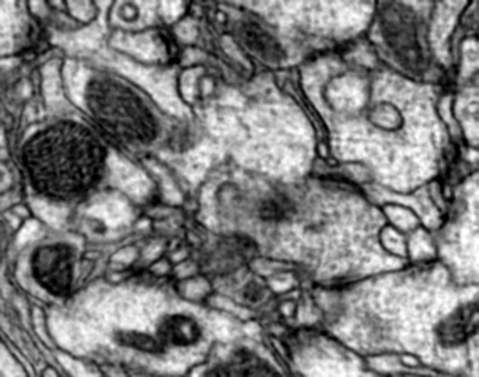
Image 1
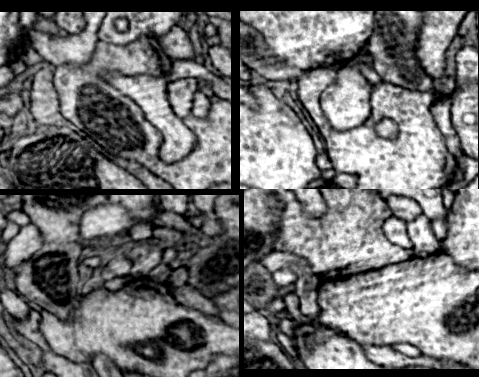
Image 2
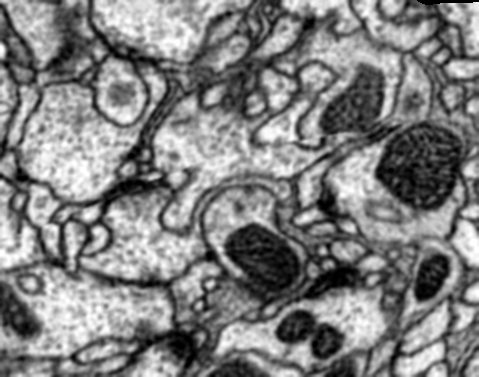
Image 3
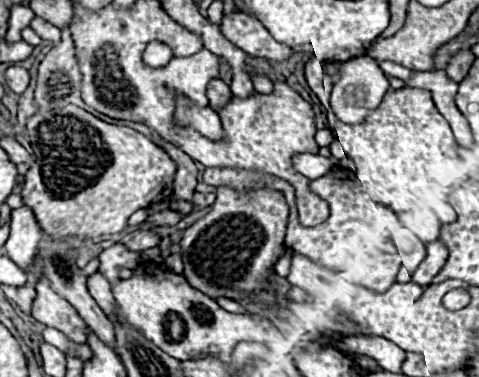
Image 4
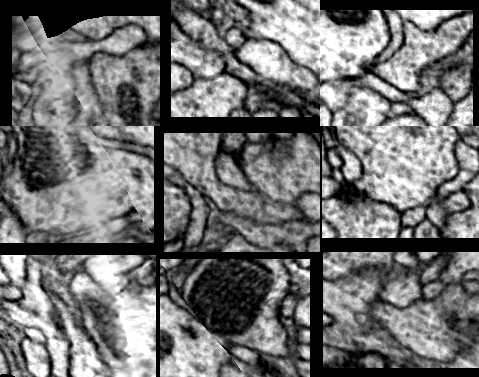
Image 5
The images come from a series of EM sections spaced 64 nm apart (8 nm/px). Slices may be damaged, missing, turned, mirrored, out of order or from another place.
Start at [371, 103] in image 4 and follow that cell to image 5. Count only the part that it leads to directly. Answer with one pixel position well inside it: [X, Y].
[365, 111]

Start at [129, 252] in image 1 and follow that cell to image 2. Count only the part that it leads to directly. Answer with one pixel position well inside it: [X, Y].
[119, 267]

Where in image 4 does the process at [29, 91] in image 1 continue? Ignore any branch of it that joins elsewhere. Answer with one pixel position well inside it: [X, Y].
[17, 79]

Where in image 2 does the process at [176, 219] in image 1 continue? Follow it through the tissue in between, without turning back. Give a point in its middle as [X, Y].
[168, 235]

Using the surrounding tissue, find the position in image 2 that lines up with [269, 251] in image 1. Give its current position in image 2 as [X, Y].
[273, 242]

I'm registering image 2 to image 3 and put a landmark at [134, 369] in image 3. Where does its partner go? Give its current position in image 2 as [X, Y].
[358, 363]

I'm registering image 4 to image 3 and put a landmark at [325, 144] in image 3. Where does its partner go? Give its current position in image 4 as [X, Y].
[165, 131]

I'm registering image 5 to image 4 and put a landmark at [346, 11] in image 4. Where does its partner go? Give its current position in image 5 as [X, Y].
[342, 34]

